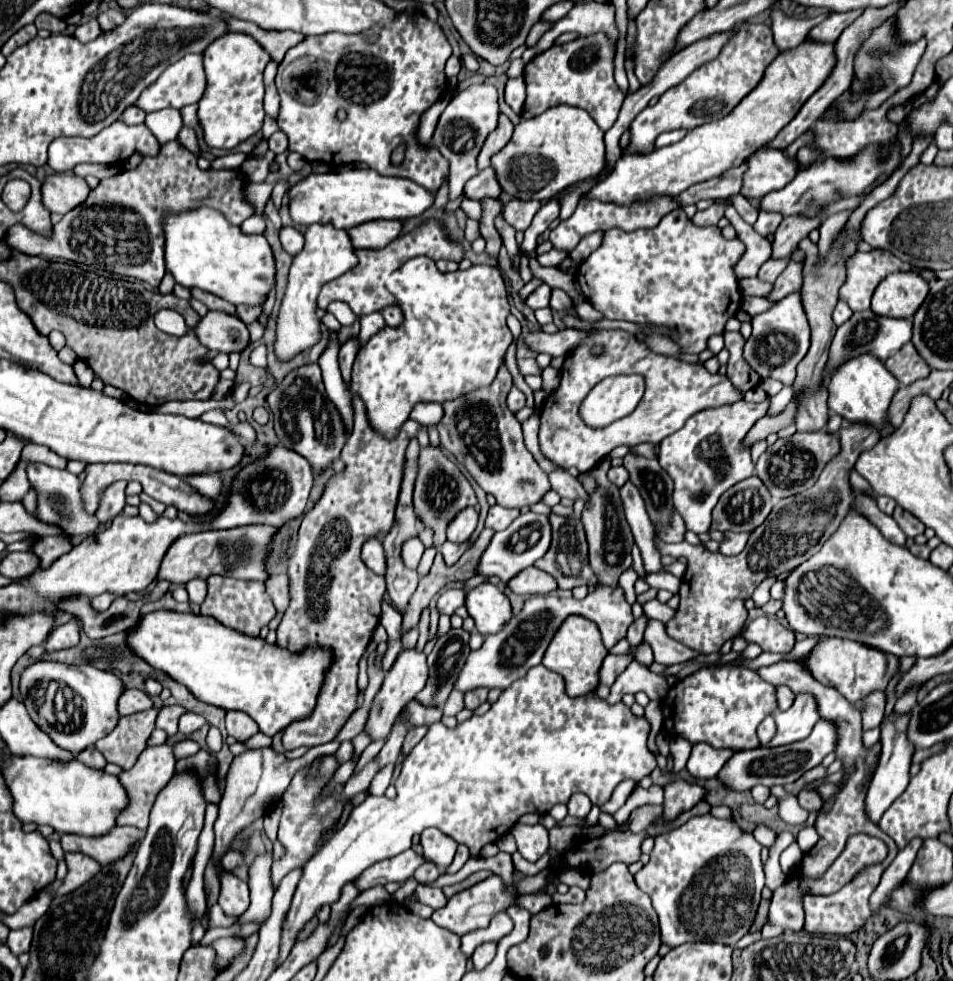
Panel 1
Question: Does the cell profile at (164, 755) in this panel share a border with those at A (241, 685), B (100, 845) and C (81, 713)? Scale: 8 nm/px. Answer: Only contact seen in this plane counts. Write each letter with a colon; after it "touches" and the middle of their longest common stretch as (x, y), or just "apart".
A: apart
B: touches (130, 825)
C: apart

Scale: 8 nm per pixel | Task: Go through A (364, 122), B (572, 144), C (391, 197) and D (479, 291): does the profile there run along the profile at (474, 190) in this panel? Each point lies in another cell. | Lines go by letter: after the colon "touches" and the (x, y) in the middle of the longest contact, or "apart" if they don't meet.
A: apart
B: touches (496, 177)
C: apart
D: apart

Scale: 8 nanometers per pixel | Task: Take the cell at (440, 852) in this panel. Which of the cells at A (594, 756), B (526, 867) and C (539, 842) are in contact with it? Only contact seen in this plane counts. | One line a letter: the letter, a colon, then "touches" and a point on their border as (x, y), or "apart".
A: touches (442, 833)
B: apart
C: apart

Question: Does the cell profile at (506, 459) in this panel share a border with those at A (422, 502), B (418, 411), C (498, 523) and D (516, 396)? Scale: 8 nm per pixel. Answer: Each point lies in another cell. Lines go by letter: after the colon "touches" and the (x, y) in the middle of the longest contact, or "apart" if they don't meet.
A: touches (463, 470)
B: touches (442, 414)
C: touches (507, 507)
D: touches (506, 402)

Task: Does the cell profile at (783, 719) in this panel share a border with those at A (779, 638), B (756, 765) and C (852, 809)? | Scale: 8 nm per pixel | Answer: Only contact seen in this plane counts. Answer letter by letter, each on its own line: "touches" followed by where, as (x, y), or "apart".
A: apart
B: touches (795, 741)
C: touches (814, 699)

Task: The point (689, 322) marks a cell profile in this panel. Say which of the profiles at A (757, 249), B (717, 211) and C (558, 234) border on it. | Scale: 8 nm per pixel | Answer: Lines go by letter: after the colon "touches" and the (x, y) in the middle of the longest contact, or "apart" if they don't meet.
A: touches (740, 258)
B: touches (701, 225)
C: touches (642, 228)

